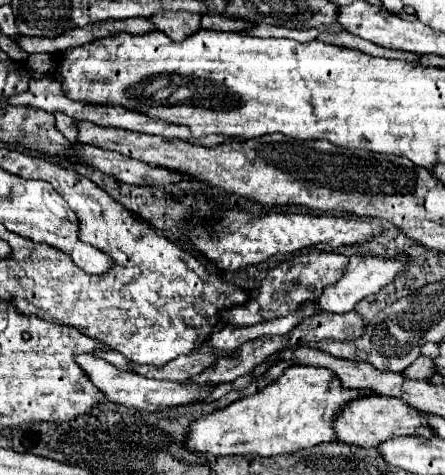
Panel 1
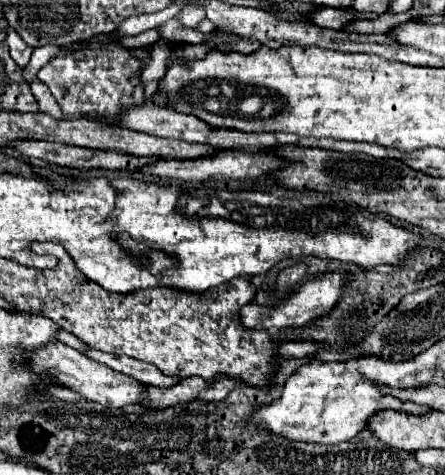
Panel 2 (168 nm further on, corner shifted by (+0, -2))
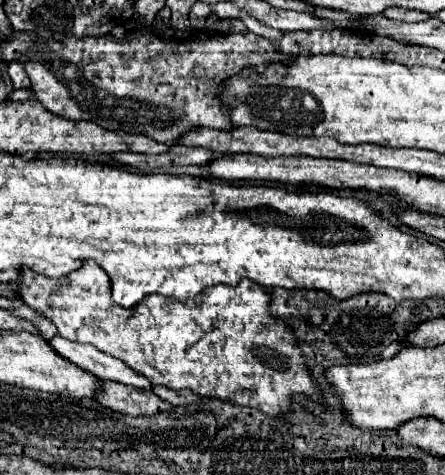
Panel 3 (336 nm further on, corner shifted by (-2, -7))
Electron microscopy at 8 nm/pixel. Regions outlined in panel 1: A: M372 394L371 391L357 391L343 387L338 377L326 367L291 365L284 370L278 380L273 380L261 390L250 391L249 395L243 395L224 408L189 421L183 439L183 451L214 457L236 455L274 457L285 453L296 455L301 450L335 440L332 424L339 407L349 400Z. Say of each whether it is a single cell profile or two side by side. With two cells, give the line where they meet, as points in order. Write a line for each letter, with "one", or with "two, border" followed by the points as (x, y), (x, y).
A: one

